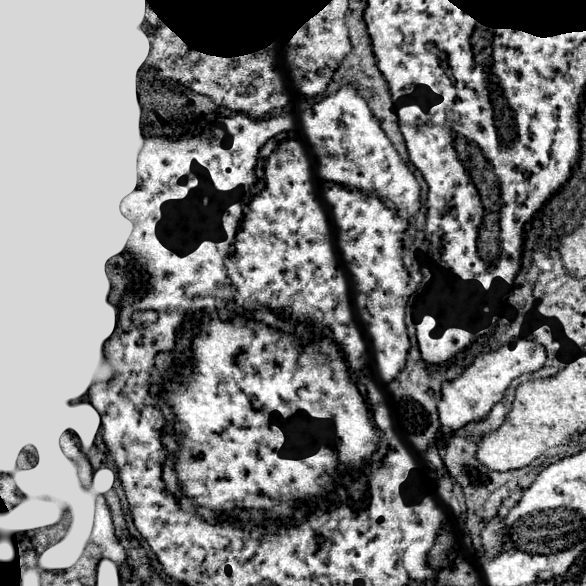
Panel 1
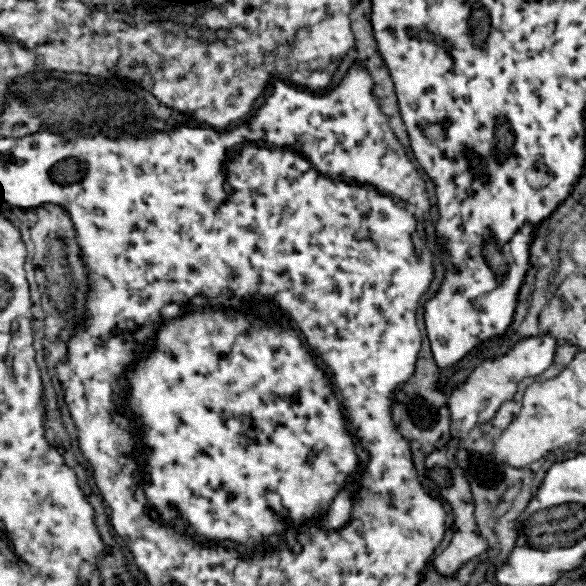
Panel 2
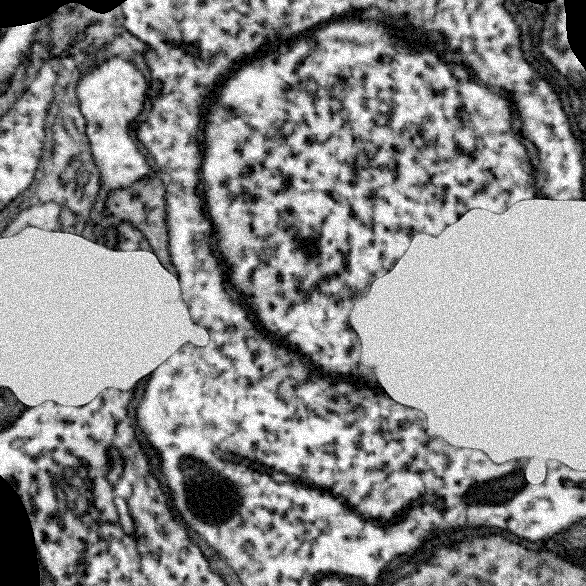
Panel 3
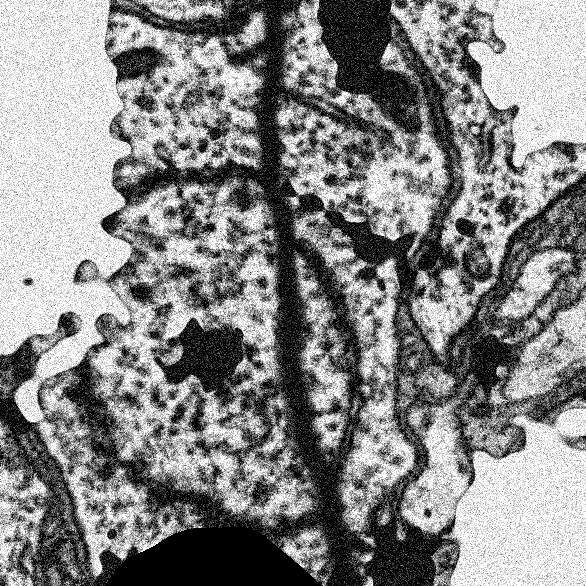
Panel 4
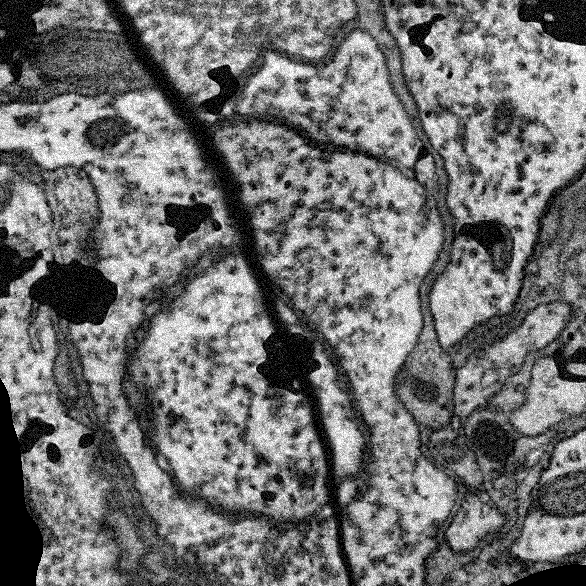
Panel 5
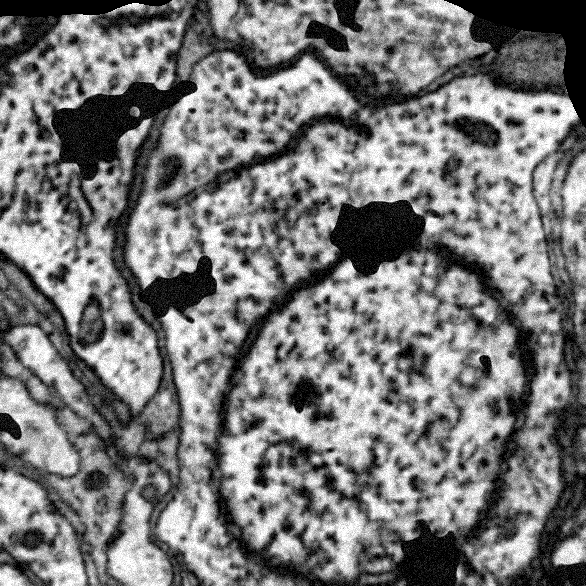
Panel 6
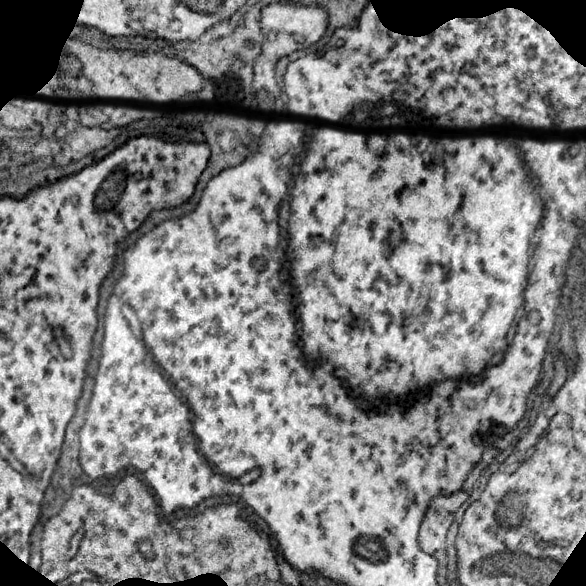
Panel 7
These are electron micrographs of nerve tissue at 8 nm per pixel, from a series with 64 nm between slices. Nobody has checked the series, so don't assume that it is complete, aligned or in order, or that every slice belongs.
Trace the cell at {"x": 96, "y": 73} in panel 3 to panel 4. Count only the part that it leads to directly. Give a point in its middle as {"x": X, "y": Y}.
{"x": 442, "y": 496}

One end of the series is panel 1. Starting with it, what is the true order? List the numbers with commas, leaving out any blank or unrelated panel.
1, 2, 5, 7, 6, 4, 3

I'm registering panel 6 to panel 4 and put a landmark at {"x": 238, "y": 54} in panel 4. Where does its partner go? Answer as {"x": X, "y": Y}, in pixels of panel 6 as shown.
{"x": 365, "y": 120}

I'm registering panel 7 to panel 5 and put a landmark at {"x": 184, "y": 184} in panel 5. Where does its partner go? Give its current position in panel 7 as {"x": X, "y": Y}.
{"x": 356, "y": 463}

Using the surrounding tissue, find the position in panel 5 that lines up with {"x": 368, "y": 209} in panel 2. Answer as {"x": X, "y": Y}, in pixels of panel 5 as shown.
{"x": 373, "y": 180}

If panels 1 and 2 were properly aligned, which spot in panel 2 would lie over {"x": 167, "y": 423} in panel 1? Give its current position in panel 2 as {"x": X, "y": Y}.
{"x": 151, "y": 431}

